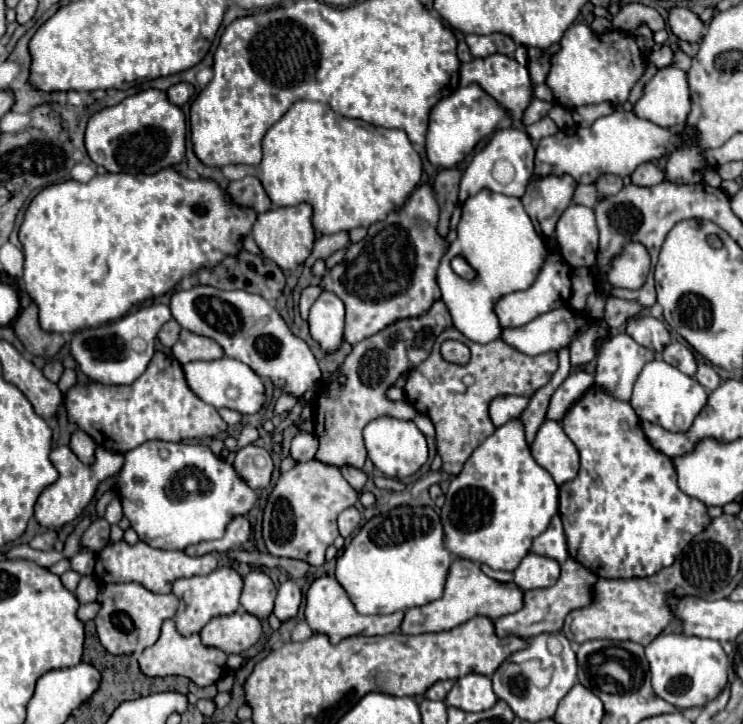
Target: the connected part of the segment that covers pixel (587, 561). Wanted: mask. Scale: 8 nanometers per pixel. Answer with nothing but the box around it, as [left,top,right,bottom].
[560,387,710,579]

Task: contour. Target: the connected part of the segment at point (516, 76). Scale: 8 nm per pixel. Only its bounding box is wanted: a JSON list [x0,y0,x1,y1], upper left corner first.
[460,53,532,127]

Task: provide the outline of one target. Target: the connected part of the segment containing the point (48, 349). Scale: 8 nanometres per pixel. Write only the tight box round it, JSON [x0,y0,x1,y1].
[12,303,64,355]

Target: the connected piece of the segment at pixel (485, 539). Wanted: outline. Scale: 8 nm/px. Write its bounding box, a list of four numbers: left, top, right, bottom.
[440,419,558,571]

